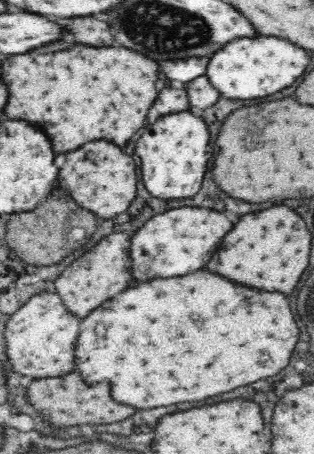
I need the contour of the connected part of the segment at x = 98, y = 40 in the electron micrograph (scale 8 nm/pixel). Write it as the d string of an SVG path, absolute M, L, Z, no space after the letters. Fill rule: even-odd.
M74 18L66 28L72 30L72 34L78 38L78 42L88 46L114 46L116 38L112 34L112 28L104 20L96 18Z

